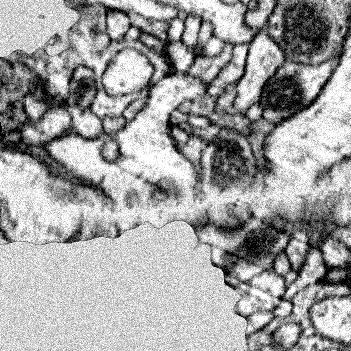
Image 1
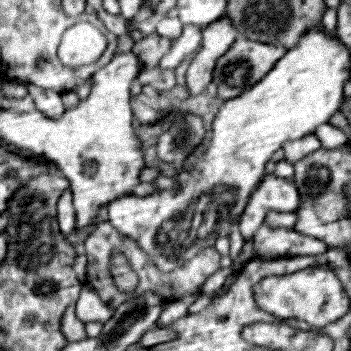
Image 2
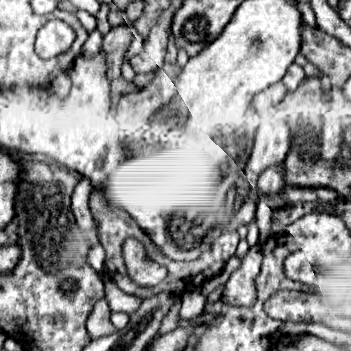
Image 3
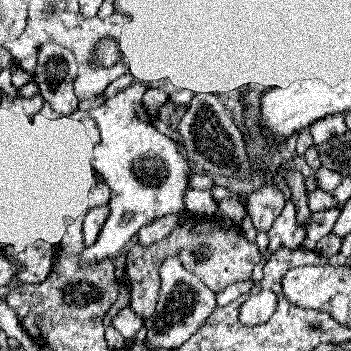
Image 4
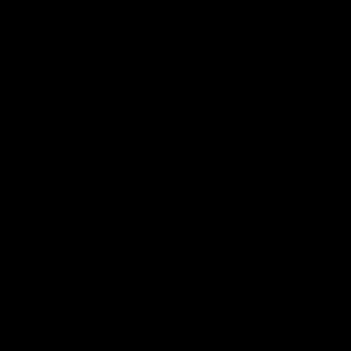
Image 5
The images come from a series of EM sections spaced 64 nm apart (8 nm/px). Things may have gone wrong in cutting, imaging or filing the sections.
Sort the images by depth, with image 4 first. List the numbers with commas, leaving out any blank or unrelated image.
4, 1, 2, 3

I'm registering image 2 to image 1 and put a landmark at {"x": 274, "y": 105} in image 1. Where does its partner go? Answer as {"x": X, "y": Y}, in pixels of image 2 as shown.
{"x": 233, "y": 81}

